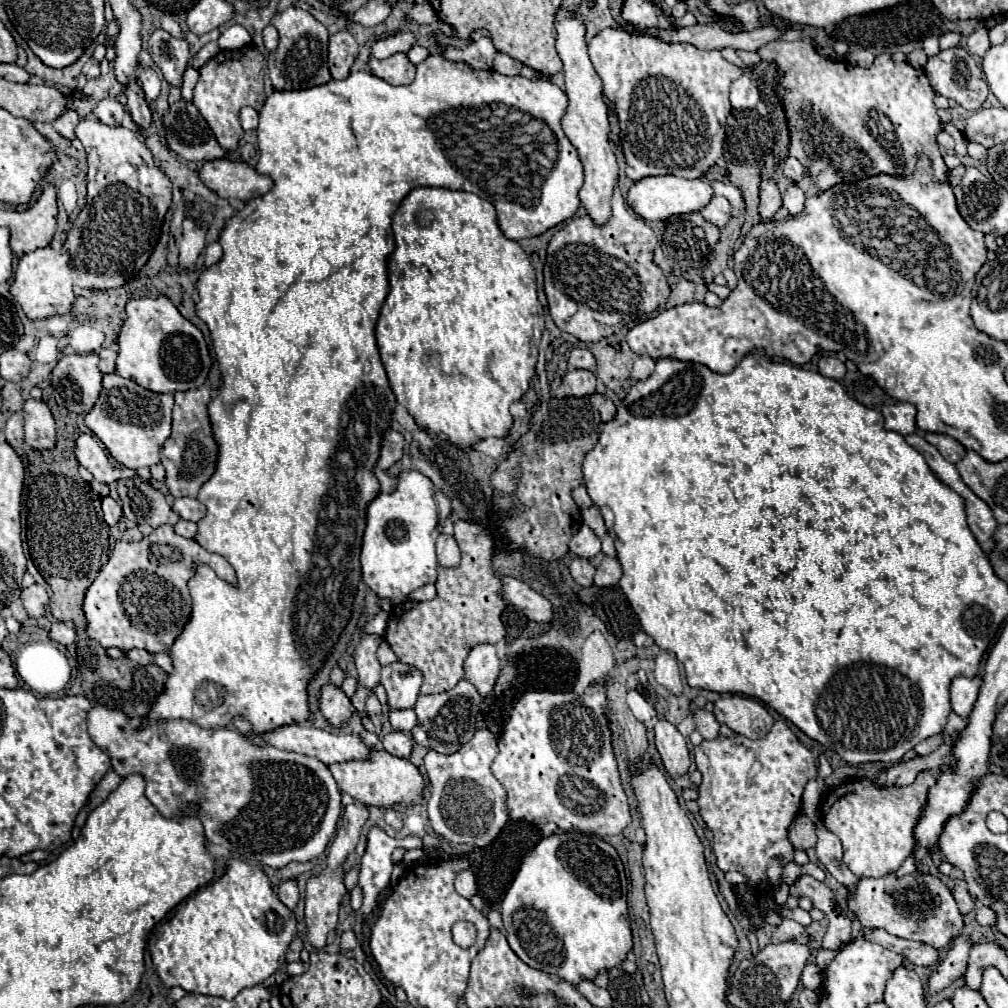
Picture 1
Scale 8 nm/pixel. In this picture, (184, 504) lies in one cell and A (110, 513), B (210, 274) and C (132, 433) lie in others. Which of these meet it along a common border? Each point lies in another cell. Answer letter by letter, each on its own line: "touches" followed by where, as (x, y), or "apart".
A: apart
B: touches (203, 505)
C: apart

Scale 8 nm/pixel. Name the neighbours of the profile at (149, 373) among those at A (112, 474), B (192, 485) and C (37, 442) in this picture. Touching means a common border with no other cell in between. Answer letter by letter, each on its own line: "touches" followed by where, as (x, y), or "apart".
A: apart
B: touches (189, 389)
C: apart

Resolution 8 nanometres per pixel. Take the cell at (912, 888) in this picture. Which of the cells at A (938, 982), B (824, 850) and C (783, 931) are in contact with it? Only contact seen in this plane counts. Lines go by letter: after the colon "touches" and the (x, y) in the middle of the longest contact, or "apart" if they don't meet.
A: touches (952, 940)
B: touches (856, 887)
C: apart

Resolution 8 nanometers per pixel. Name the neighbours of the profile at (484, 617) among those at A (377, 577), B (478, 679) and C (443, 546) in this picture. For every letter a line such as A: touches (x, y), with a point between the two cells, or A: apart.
A: touches (436, 574)
B: touches (466, 654)
C: touches (460, 555)

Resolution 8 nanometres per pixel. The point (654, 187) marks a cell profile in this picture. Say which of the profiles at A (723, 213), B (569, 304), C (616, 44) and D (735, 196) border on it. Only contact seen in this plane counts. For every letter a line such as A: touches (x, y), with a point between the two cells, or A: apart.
A: touches (708, 203)
B: touches (634, 211)
C: touches (668, 174)
D: touches (712, 188)

